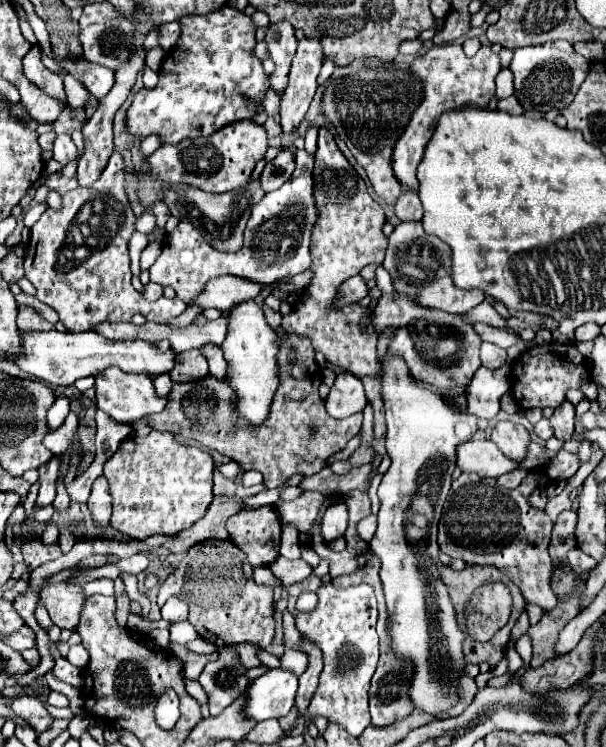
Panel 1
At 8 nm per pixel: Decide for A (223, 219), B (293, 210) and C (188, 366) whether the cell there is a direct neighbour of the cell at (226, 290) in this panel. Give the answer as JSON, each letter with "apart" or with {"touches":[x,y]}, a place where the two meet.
{"A":"apart","B":{"touches":[223,275]},"C":"apart"}

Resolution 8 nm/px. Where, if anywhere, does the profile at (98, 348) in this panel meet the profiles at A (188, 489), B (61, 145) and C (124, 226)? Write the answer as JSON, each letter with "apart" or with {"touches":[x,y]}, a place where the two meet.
{"A":"apart","B":"apart","C":{"touches":[79,331]}}

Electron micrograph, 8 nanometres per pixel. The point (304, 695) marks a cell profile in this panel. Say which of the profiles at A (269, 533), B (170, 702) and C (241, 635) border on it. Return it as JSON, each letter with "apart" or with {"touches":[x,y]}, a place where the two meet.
{"A":"apart","B":"apart","C":"apart"}

